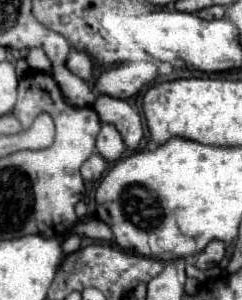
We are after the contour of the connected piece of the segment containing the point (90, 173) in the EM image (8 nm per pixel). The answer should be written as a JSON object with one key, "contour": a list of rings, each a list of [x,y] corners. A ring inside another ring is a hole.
{"contour":[[[92,154],[92,156],[82,164],[82,178],[84,178],[84,180],[98,180],[104,170],[106,170],[106,160],[104,160],[100,154]]]}

